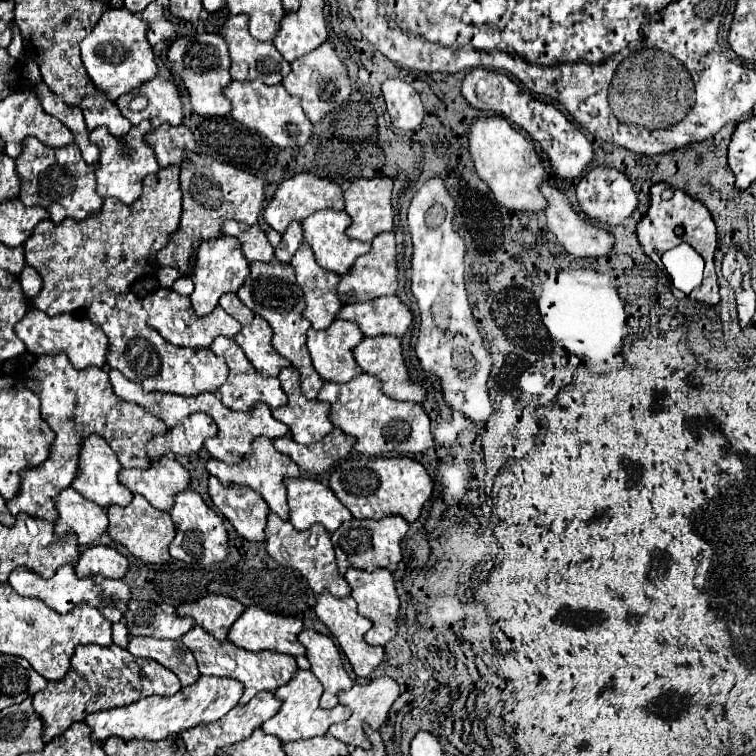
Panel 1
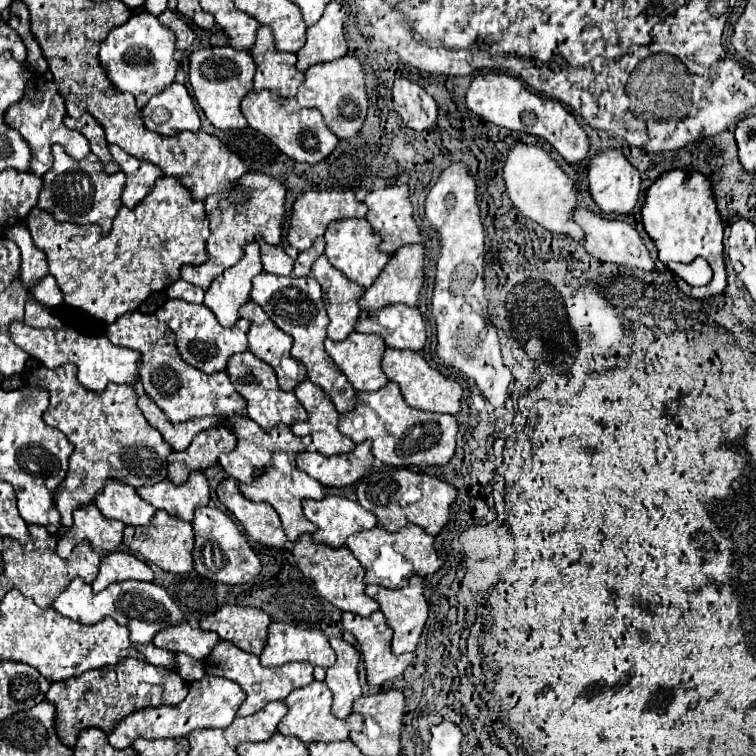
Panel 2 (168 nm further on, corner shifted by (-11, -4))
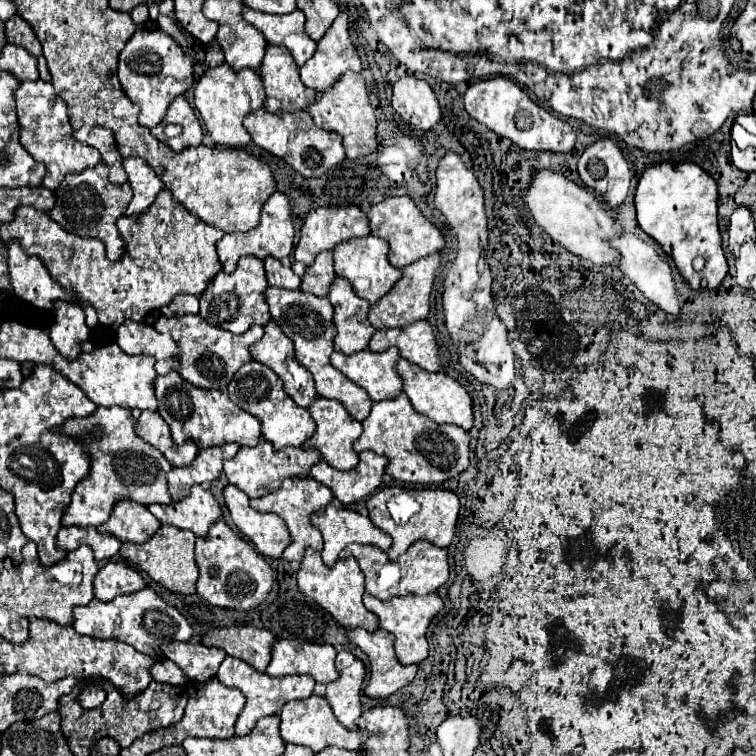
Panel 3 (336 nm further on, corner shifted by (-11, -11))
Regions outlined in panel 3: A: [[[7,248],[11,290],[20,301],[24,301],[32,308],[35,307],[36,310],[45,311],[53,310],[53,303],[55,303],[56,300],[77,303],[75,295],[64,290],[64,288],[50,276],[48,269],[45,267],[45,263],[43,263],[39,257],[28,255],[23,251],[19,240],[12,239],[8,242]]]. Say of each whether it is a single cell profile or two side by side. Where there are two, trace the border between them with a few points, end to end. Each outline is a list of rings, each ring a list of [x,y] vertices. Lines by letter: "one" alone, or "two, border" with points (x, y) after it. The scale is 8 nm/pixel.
A: one

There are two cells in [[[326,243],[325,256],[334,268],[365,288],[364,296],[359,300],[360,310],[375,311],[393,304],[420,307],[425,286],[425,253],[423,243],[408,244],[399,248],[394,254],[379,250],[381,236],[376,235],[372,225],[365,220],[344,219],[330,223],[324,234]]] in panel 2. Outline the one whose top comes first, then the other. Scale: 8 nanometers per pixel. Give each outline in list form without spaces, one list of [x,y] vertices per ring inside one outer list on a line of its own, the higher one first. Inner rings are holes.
[[[365,218],[344,219],[330,223],[323,237],[326,243],[325,256],[328,257],[330,264],[362,288],[370,288],[384,271],[386,263],[390,261],[391,255],[379,250],[381,236],[376,235],[372,225]]]
[[[423,243],[408,244],[391,254],[390,261],[386,263],[384,271],[370,288],[365,289],[364,296],[359,300],[360,310],[375,311],[393,304],[403,304],[409,307],[420,307],[423,300],[423,287],[425,286],[425,253]]]

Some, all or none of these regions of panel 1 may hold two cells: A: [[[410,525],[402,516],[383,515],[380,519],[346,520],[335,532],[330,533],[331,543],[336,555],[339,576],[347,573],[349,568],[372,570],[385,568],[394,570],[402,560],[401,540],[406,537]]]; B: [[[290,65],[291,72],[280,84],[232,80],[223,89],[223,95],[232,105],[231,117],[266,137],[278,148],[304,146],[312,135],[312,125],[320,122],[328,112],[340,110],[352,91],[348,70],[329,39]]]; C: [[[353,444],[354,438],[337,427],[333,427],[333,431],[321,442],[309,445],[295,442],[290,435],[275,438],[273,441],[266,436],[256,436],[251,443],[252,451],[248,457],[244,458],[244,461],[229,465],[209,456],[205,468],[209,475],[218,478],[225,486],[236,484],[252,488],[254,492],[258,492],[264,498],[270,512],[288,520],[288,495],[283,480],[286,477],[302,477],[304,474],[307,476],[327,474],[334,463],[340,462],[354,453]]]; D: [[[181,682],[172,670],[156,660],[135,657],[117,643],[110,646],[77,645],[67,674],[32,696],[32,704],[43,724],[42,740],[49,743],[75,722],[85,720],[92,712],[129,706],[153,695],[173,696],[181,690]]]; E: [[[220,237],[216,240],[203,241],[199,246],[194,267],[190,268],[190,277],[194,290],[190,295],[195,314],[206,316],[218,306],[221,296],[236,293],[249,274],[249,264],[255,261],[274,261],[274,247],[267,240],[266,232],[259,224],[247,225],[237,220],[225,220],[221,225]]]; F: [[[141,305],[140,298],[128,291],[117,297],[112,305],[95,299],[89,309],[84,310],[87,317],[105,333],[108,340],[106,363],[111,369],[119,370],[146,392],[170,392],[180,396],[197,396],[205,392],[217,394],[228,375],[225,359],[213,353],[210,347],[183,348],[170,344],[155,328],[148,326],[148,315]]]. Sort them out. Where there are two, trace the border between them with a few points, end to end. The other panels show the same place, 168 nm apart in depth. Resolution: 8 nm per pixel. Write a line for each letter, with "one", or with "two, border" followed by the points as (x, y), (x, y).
A: one
B: two, border (282, 82), (282, 85), (299, 100), (302, 111), (312, 124)
C: two, border (272, 441), (272, 445), (278, 451), (285, 453), (303, 474)
D: one
E: two, border (221, 235), (233, 236), (241, 244), (244, 257), (249, 263)
F: one

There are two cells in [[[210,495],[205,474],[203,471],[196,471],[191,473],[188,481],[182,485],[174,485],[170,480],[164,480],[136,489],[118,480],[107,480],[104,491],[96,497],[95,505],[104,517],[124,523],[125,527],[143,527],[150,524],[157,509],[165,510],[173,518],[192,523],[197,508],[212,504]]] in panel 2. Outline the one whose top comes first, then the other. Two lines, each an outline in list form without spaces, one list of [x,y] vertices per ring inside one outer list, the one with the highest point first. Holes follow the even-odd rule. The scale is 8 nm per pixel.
[[[203,471],[191,473],[188,481],[174,485],[170,480],[137,489],[140,499],[156,509],[165,510],[173,518],[192,523],[197,508],[212,504],[209,484]]]
[[[114,479],[107,480],[104,491],[96,497],[95,505],[104,517],[124,523],[125,527],[146,526],[157,512],[152,504],[140,499],[136,488]]]

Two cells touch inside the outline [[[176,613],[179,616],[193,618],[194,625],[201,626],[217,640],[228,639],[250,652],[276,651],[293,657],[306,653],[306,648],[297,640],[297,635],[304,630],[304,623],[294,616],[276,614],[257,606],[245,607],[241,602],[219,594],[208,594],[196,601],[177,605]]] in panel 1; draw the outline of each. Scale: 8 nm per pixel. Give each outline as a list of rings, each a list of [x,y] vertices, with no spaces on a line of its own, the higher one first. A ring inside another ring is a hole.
[[[208,594],[196,601],[177,605],[176,613],[193,618],[194,625],[201,626],[217,640],[225,640],[230,624],[237,620],[245,608],[241,602],[228,596]]]
[[[257,606],[246,607],[242,614],[230,624],[227,639],[250,652],[276,651],[293,657],[303,656],[306,648],[297,640],[297,635],[304,630],[304,623],[294,616],[276,614]]]

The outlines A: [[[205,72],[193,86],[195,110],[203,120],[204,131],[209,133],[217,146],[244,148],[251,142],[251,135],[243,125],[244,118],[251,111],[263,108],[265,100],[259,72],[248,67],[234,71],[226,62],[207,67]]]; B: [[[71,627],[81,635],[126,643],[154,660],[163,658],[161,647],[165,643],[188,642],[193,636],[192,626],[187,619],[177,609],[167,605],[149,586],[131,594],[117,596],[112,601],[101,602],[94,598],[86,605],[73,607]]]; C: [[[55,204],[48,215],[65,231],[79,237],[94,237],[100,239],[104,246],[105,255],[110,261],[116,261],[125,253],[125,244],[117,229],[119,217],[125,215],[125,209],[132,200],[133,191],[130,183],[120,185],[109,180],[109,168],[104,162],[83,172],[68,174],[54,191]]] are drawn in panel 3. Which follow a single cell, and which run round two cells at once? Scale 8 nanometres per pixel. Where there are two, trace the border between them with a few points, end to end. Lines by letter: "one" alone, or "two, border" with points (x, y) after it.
A: one
B: one
C: one

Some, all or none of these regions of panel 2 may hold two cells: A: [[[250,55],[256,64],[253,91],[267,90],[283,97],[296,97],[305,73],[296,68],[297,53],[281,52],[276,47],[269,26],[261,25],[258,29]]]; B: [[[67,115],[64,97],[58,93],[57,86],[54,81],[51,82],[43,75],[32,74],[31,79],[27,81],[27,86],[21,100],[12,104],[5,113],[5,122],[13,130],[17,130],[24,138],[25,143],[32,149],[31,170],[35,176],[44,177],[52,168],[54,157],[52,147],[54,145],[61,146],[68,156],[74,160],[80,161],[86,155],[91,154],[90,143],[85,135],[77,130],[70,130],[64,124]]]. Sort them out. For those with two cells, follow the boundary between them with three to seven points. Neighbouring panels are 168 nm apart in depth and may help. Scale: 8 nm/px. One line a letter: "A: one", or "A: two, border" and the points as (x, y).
A: one
B: one

